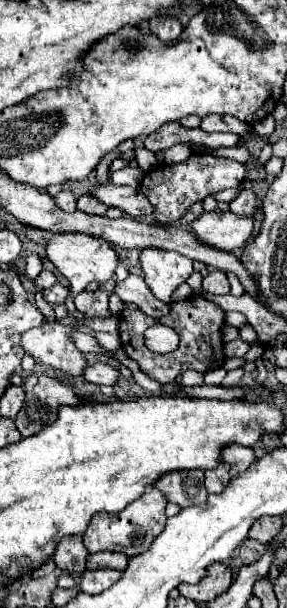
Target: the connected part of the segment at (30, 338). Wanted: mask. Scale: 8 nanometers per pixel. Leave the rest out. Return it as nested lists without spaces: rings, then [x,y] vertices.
[[[44,324],[22,332],[20,344],[36,364],[50,366],[64,376],[84,376],[88,360],[76,348],[72,330],[72,324]]]

